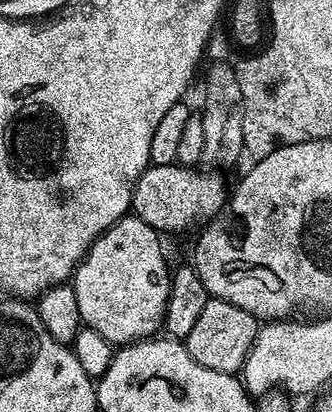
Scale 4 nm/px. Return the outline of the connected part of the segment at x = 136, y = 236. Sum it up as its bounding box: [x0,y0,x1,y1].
[72,215,171,347]

